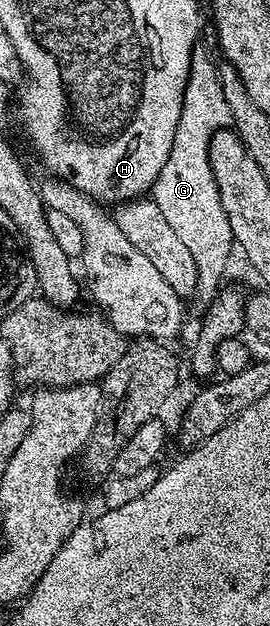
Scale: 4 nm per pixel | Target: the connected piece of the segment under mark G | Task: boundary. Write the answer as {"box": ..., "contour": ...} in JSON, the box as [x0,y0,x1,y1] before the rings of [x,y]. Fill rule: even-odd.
{"box":[150,47,234,299],"contour":[[[197,47],[192,51],[180,122],[174,131],[166,163],[151,187],[150,197],[190,251],[194,267],[198,269],[196,293],[204,299],[211,298],[221,288],[220,280],[228,269],[228,256],[232,249],[234,253],[230,219],[226,219],[226,211],[222,211],[222,201],[208,162],[210,139],[231,124],[230,107],[226,107],[226,95],[222,95],[217,62],[212,62],[211,55],[203,47]]]}

